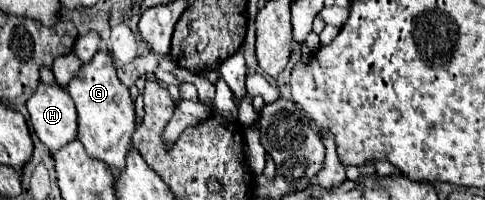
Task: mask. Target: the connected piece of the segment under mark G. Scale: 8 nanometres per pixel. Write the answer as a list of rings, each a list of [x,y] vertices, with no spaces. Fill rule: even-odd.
[[[97,52],[91,62],[81,64],[79,74],[67,84],[77,108],[77,140],[85,146],[87,154],[107,162],[111,168],[123,170],[127,152],[131,150],[131,136],[135,132],[135,104],[129,88],[123,86],[115,72],[115,62],[109,52]]]

